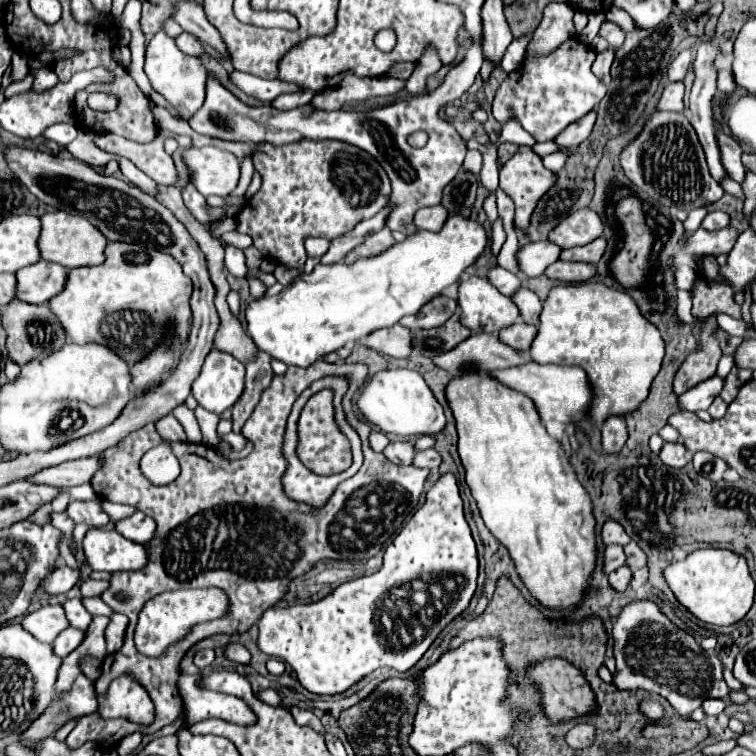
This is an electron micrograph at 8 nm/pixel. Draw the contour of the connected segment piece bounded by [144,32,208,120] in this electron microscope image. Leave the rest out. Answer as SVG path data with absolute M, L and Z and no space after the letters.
M158 32L150 40L150 44L146 48L146 66L144 66L144 72L148 74L152 88L156 92L160 92L170 104L174 104L182 112L182 116L186 120L202 106L204 90L206 90L206 80L208 80L208 70L206 70L206 66L202 64L200 58L184 54L176 46L174 38L170 38L168 34Z

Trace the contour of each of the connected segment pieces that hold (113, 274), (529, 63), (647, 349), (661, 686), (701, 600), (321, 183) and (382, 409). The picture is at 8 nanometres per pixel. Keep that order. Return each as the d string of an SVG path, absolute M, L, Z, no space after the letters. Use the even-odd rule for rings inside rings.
M108 242L106 246L106 262L100 266L84 266L84 268L72 268L68 274L66 288L50 300L50 310L58 316L64 330L68 332L70 340L76 344L102 344L108 346L112 352L116 352L122 360L130 364L140 362L146 352L156 348L162 340L166 340L166 332L162 332L166 320L174 322L174 336L180 344L180 348L186 344L188 332L190 332L190 319L192 311L189 300L192 294L192 280L182 272L178 260L166 252L148 250L138 244L126 244L126 242ZM130 314L136 314L136 322L130 322Z
M572 38L546 58L524 60L524 64L510 72L498 88L492 100L492 116L502 126L510 118L518 120L536 142L554 140L568 124L594 110L606 94L606 86L590 70L594 58L596 52L590 46Z
M584 282L584 284L560 284L554 286L544 302L540 314L538 336L530 346L530 356L538 364L564 364L564 366L580 366L592 384L594 400L590 406L590 418L596 422L606 420L612 414L626 414L634 410L640 402L646 400L650 384L660 370L664 358L664 340L658 328L644 320L636 302L630 294L622 290L608 288L600 282Z
M652 600L630 602L622 608L612 630L616 672L614 684L622 690L642 688L664 696L682 716L700 708L706 698L728 698L728 686L722 676L722 662L702 650L696 640L676 628Z
M720 548L694 550L684 560L666 566L662 576L670 586L670 590L674 592L676 600L702 622L714 626L730 626L740 622L752 608L754 580L748 572L748 564L742 556L730 550Z
M298 140L296 144L258 144L258 150L252 156L254 168L262 174L262 188L250 198L248 204L236 216L238 232L252 236L254 246L266 258L274 258L284 266L302 268L306 262L304 240L308 236L322 236L332 240L348 230L352 230L360 220L372 218L378 214L390 196L390 180L384 168L368 152L344 144L340 140Z
M396 368L396 370L384 370L378 372L368 384L362 388L358 406L362 414L368 418L368 422L376 424L380 430L398 434L398 436L420 436L428 434L434 436L444 430L446 418L442 406L436 402L432 390L420 376L420 372Z

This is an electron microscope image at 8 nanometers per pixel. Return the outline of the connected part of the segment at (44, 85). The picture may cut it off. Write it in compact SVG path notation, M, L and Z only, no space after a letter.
M30 68L30 76L34 78L32 90L38 90L38 92L44 92L44 90L56 86L56 82L58 82L58 76L50 68Z

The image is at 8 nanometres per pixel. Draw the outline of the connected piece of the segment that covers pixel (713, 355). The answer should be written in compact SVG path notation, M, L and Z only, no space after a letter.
M714 318L706 320L704 330L700 334L702 336L700 350L692 352L686 358L686 362L680 366L680 370L674 378L674 392L676 394L682 394L682 392L690 390L692 386L712 378L716 374L716 366L718 366L718 360L722 356L722 350L718 346L714 330L716 330L716 320Z

